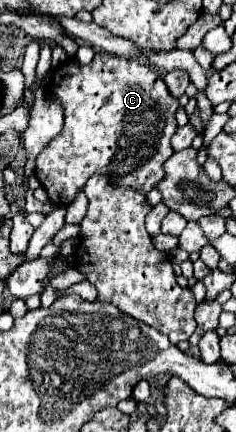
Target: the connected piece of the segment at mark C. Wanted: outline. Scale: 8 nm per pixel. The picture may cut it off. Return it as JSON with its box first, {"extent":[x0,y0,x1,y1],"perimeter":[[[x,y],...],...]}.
{"extent":[36,51,178,205],"perimeter":[[[98,51],[88,65],[80,65],[76,59],[68,59],[58,69],[52,71],[52,79],[46,85],[46,93],[54,97],[64,111],[62,131],[42,149],[36,157],[36,177],[46,189],[54,205],[68,205],[74,201],[76,193],[84,189],[92,175],[106,175],[114,185],[132,187],[148,193],[164,179],[164,161],[174,153],[170,139],[176,133],[176,109],[178,99],[174,99],[158,73],[138,61],[128,61],[128,57],[116,57]]]}

